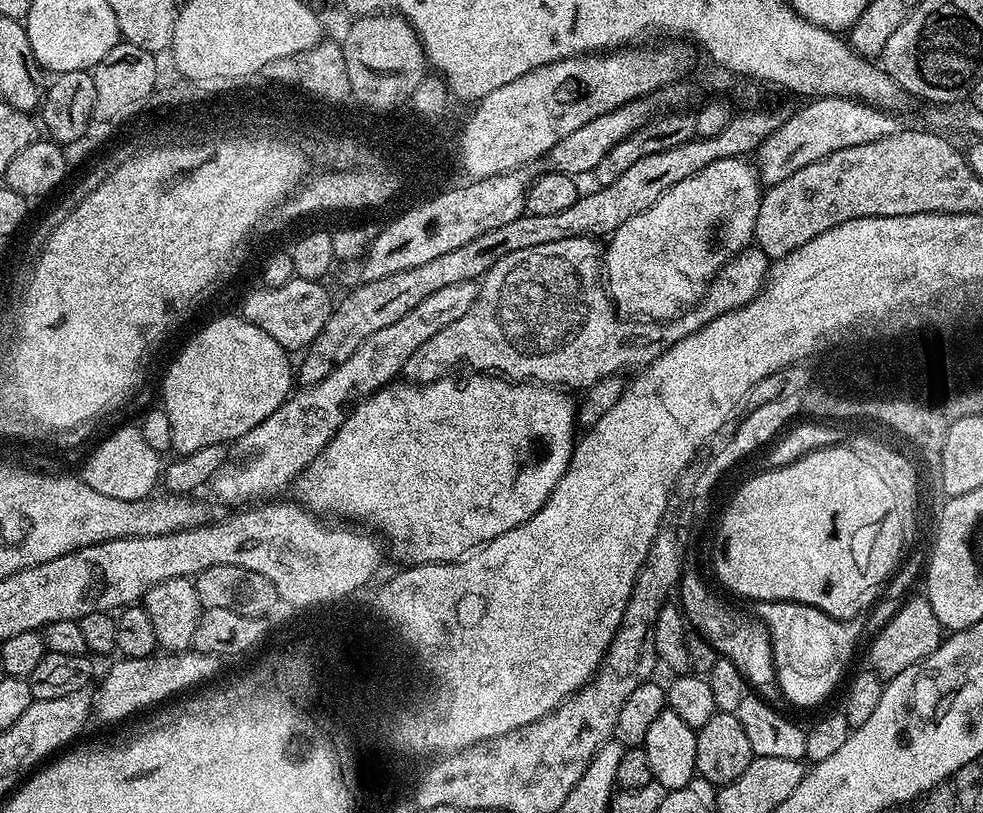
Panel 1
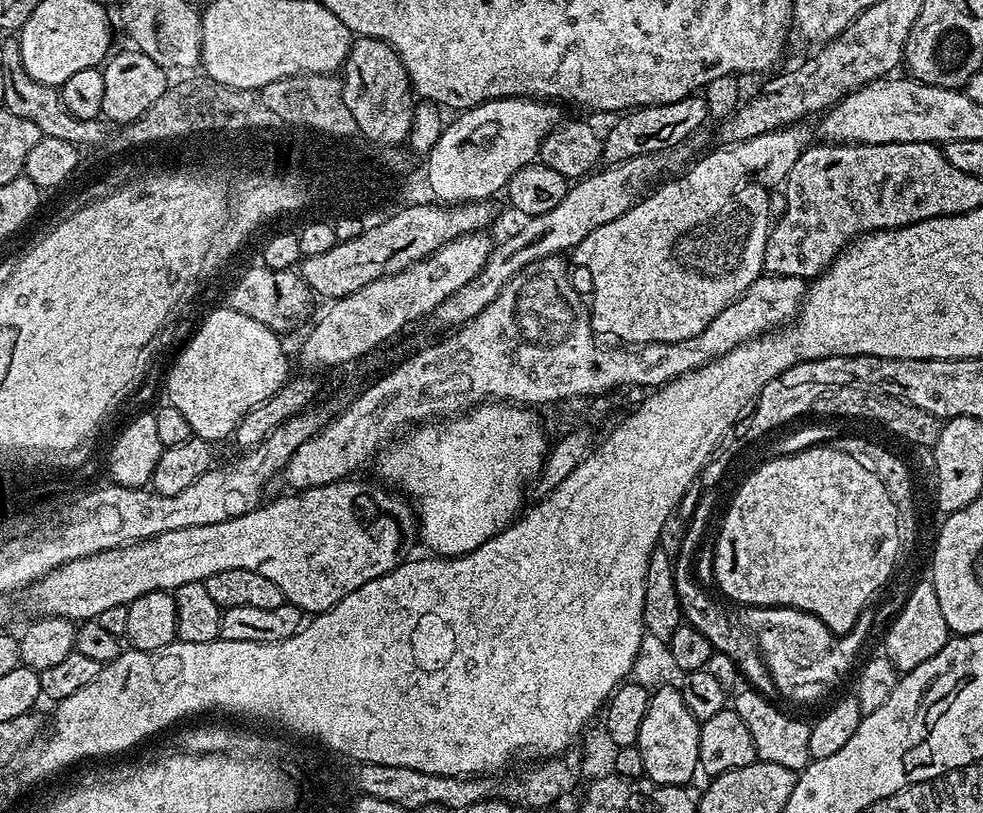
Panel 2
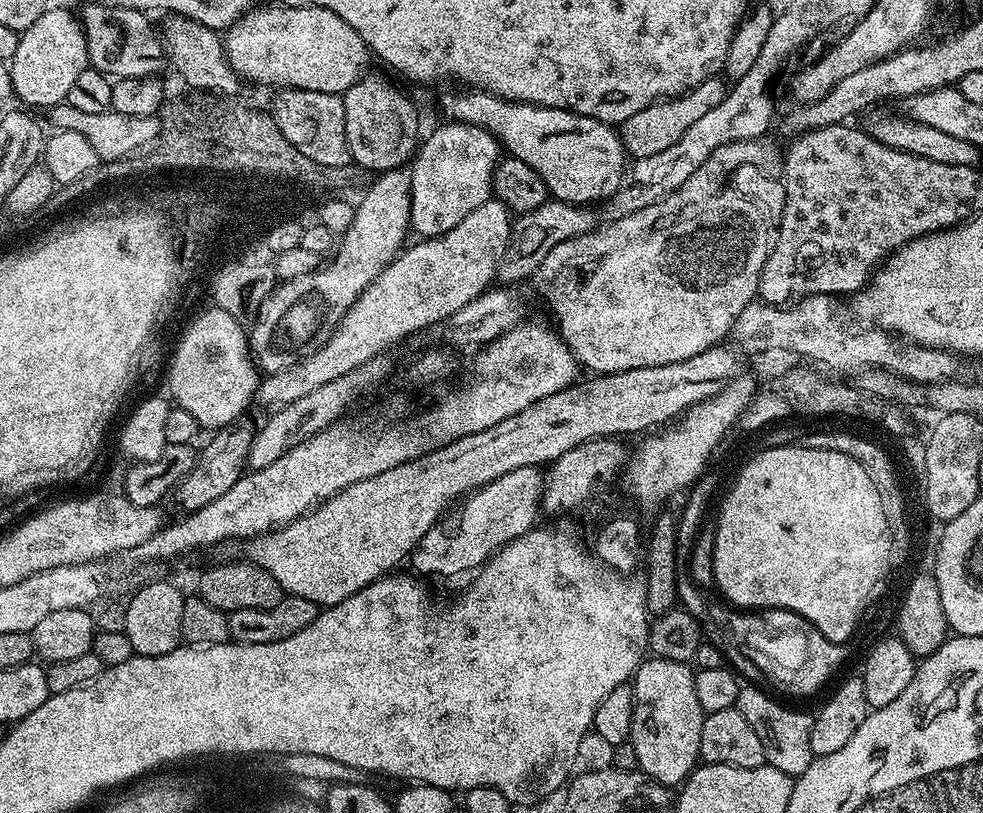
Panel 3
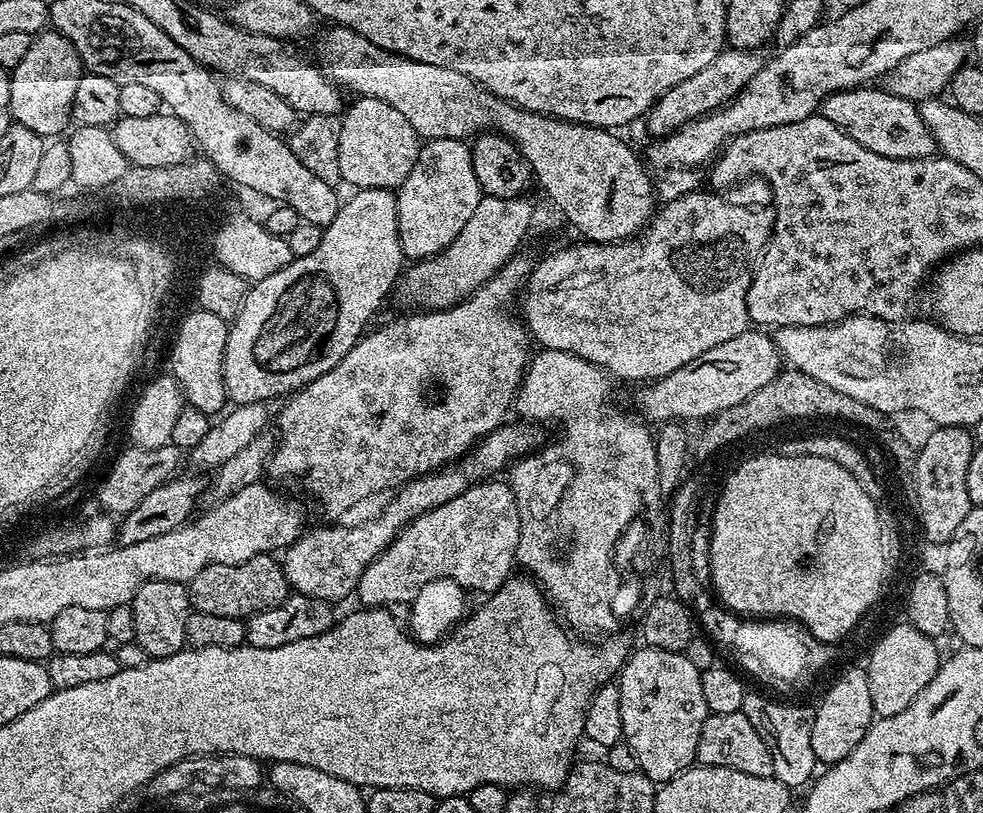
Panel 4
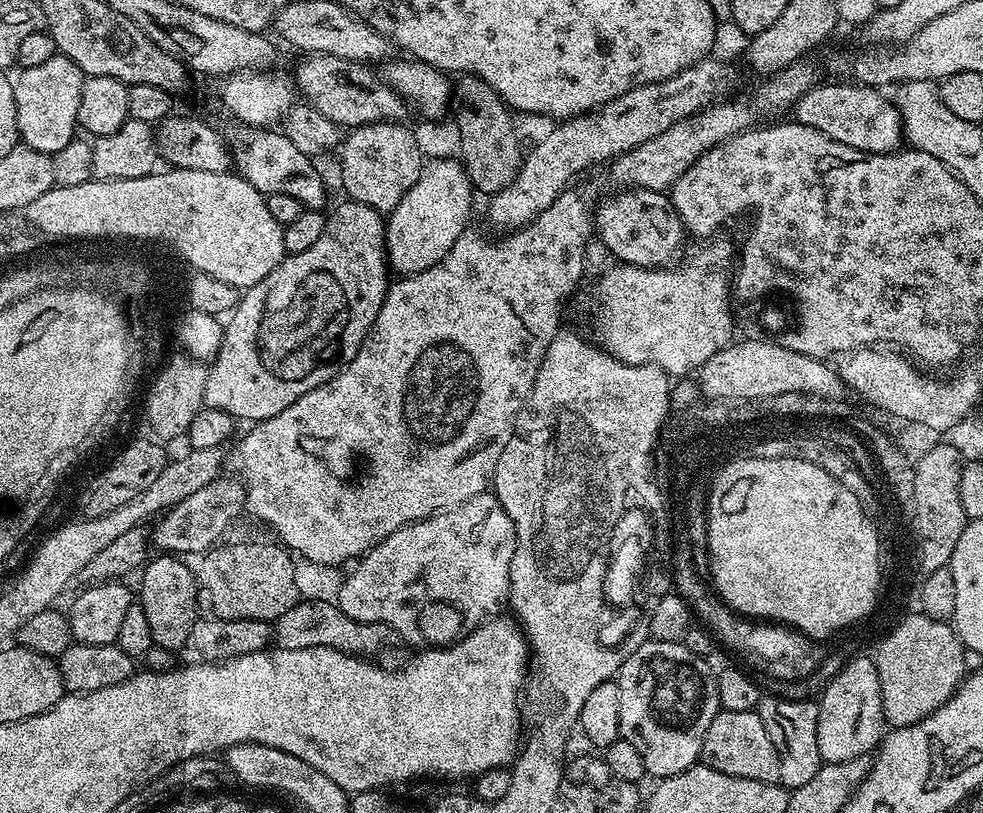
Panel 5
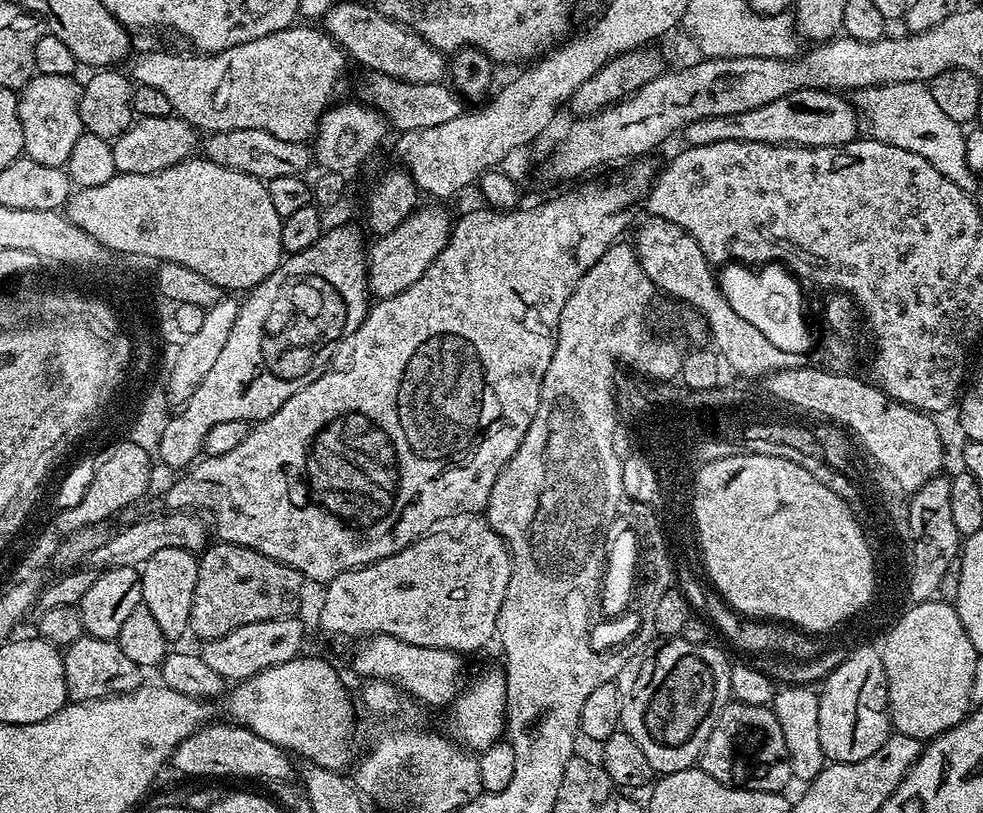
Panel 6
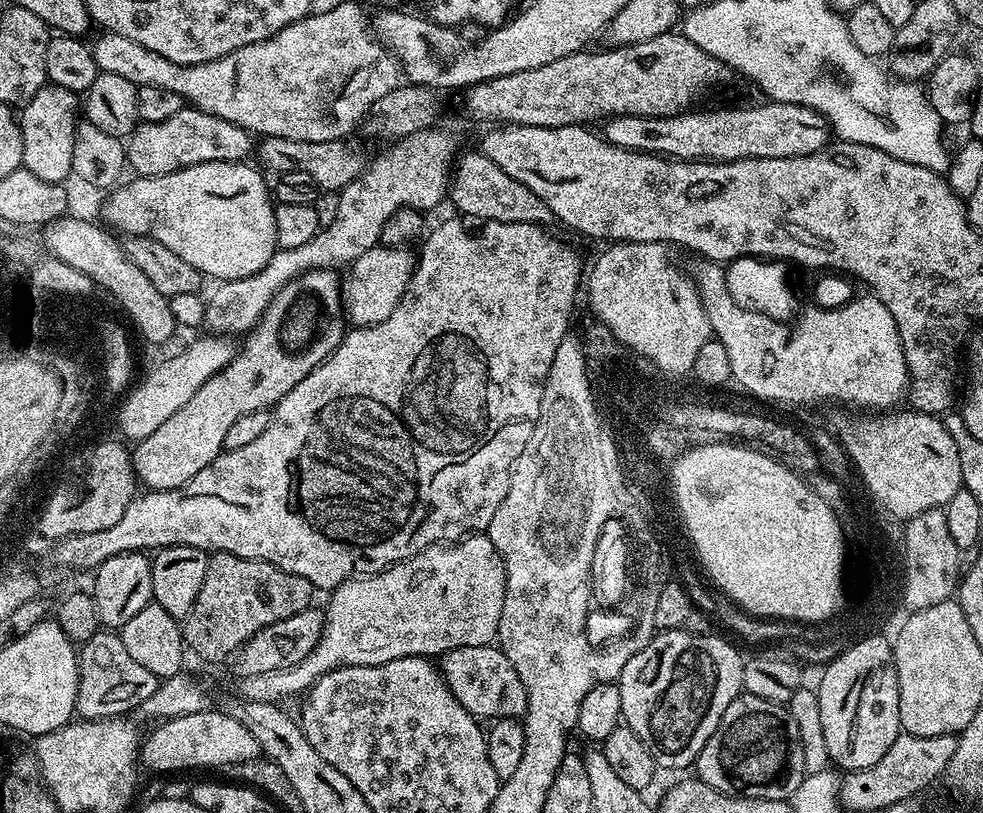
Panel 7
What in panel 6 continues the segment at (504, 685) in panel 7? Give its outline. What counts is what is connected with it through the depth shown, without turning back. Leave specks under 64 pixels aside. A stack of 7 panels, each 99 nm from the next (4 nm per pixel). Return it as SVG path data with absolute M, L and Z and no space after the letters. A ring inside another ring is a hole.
M381 632L374 636L365 636L357 644L360 645L352 652L352 668L360 678L389 680L417 701L420 699L424 704L436 706L451 705L462 691L466 680L465 657L459 652L430 646L414 646L410 642L402 642L402 638L394 638Z

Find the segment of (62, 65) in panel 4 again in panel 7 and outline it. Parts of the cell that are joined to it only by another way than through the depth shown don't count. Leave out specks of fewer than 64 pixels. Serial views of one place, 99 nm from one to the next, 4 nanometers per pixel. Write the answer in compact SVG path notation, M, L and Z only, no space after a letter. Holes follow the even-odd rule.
M45 83L38 94L34 94L34 98L23 105L18 119L22 130L22 167L30 170L30 174L37 178L42 178L42 182L63 184L72 174L74 162L74 134L78 123L77 93L57 84Z

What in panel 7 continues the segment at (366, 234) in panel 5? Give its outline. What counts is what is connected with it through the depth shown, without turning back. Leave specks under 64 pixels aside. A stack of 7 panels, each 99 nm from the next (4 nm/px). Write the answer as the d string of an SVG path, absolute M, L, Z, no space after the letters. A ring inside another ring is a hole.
M315 268L303 272L301 276L282 286L270 306L266 306L259 322L243 337L244 345L241 348L239 345L232 361L221 372L211 376L200 387L198 394L194 394L194 398L190 398L190 402L186 402L186 406L178 410L178 414L170 414L170 418L166 418L166 422L162 422L162 426L158 426L154 434L135 445L136 478L145 489L154 492L174 490L190 482L190 478L194 478L198 470L206 470L206 466L210 466L210 462L214 462L225 451L226 430L233 422L238 422L242 414L250 414L263 408L271 409L340 345L346 335L346 317L342 280L336 276L339 275L333 269Z

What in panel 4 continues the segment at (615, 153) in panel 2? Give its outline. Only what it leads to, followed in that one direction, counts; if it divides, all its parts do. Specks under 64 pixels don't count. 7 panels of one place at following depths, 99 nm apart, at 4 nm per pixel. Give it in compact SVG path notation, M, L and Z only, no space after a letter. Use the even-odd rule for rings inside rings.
M727 47L718 54L718 58L714 58L714 62L710 62L710 66L698 70L694 78L686 78L686 82L678 82L678 86L666 90L666 94L662 94L646 113L649 137L659 138L674 134L679 128L686 126L686 122L717 112L730 103L744 89L746 82L750 82L750 78L754 78L754 74L762 70L766 63L766 56L763 54L760 50L736 51Z

